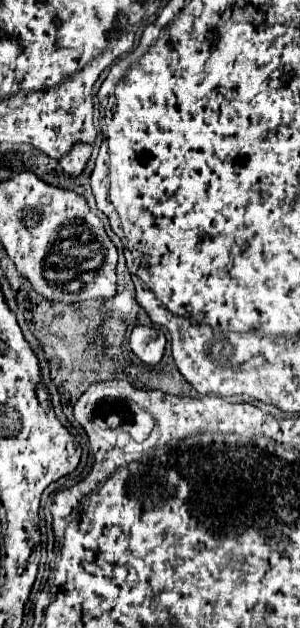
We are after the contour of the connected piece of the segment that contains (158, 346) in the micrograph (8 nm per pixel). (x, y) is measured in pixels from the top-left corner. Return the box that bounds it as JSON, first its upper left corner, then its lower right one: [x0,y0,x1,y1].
[130,325,166,365]

